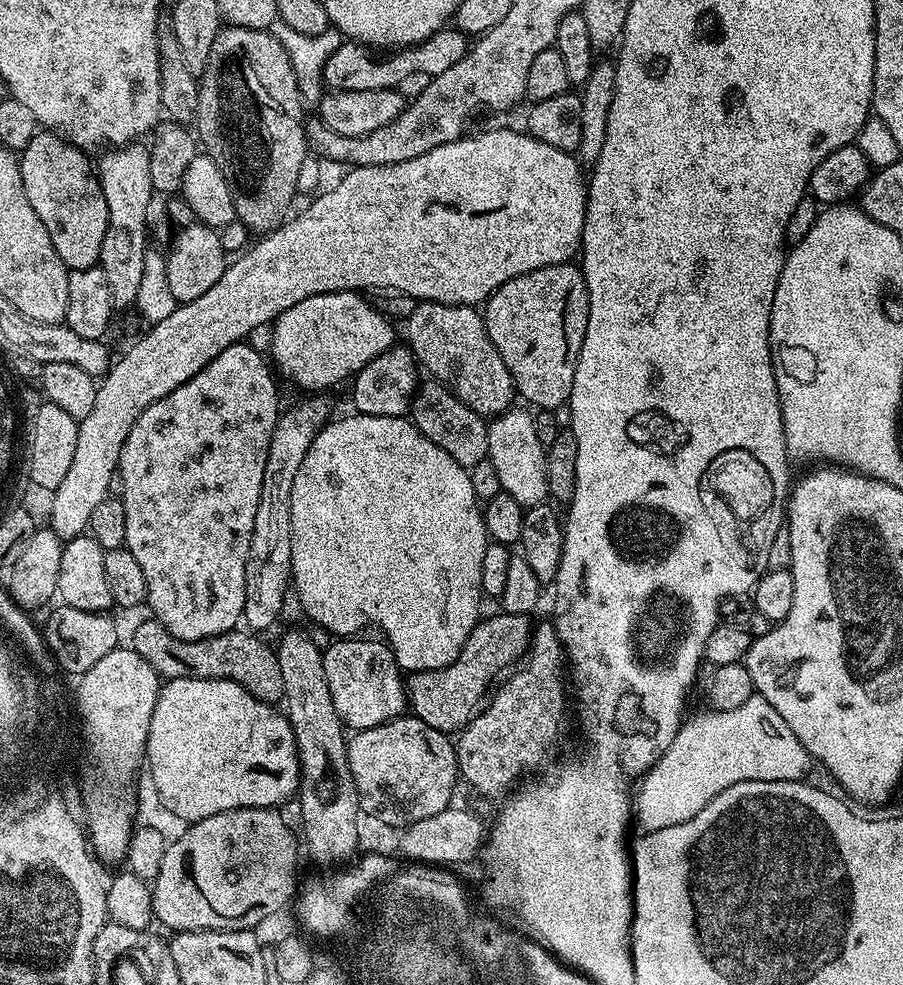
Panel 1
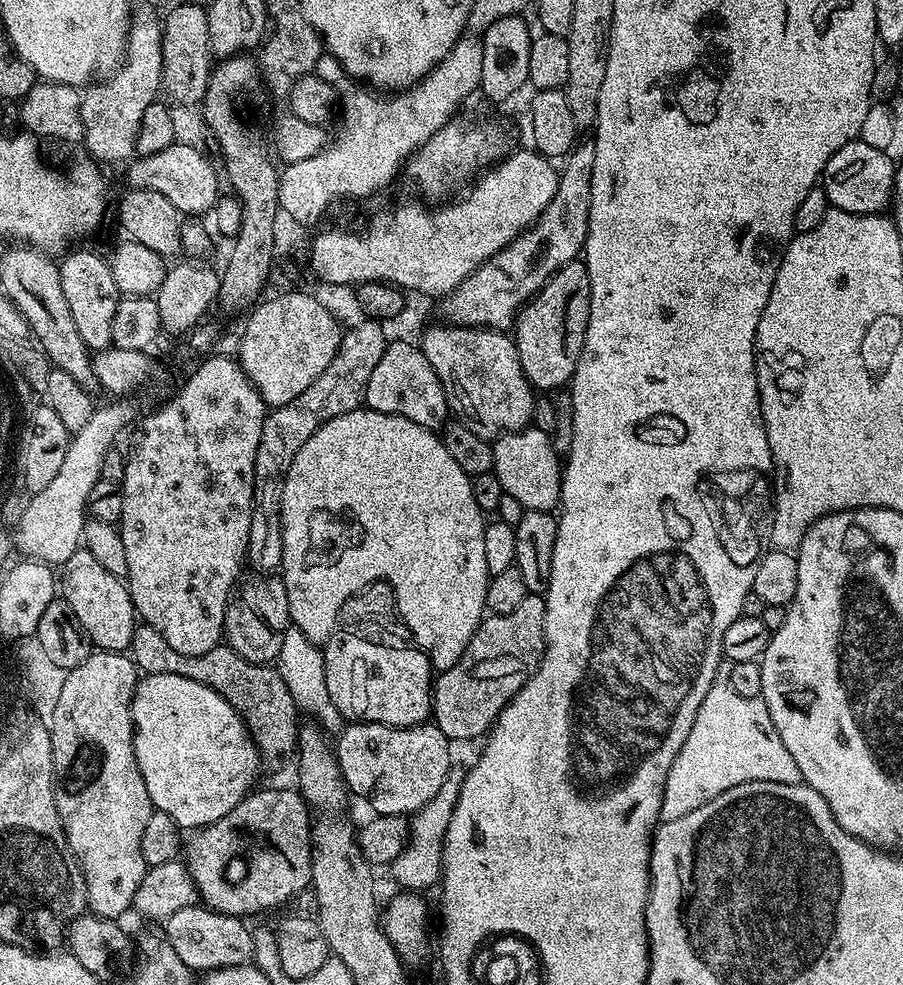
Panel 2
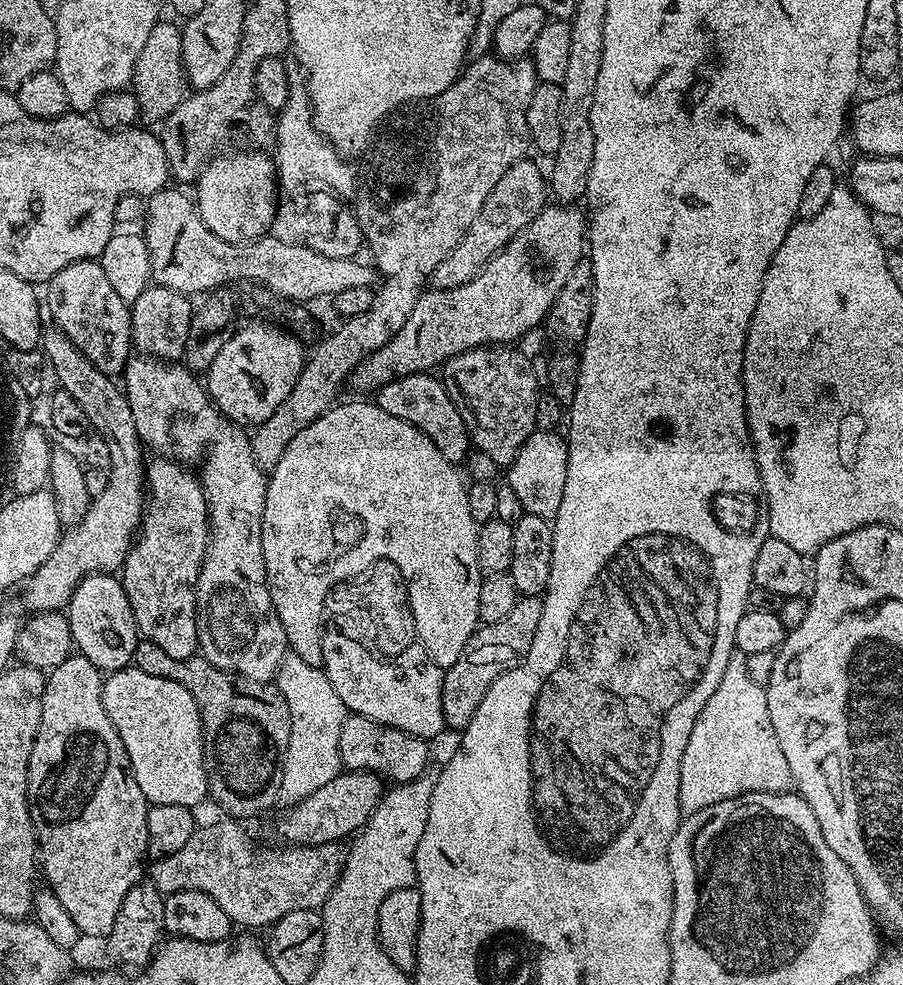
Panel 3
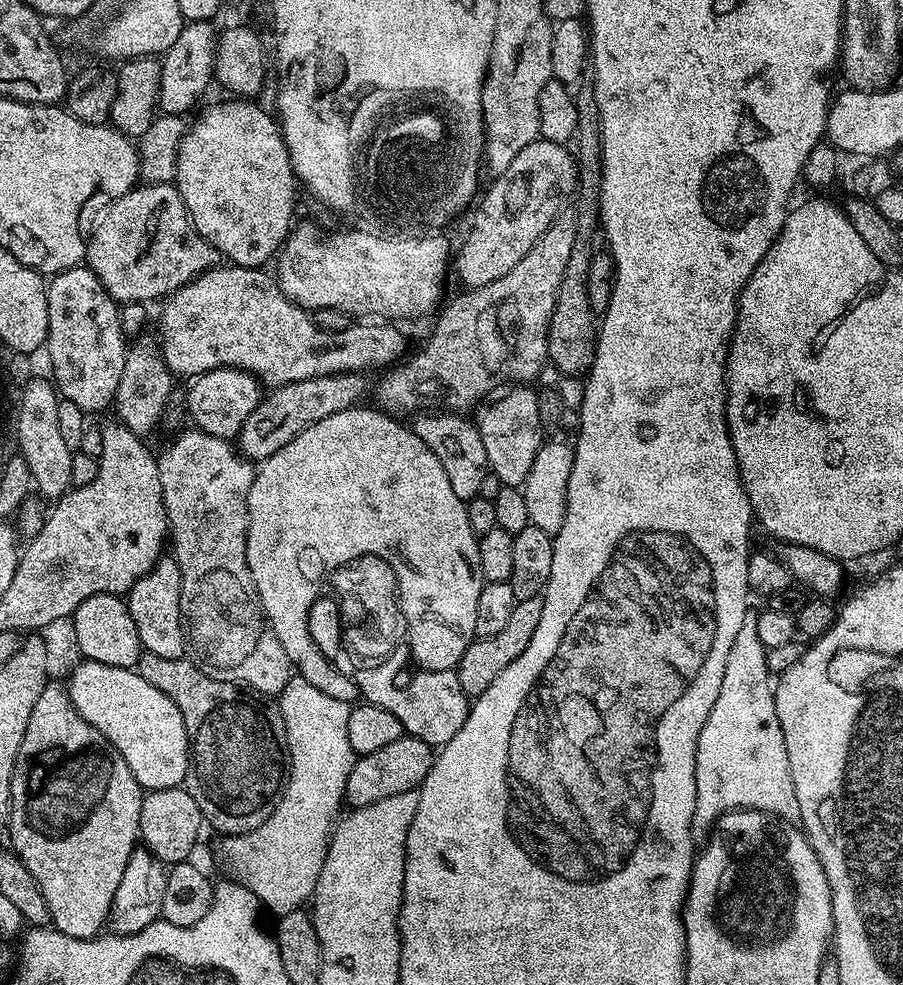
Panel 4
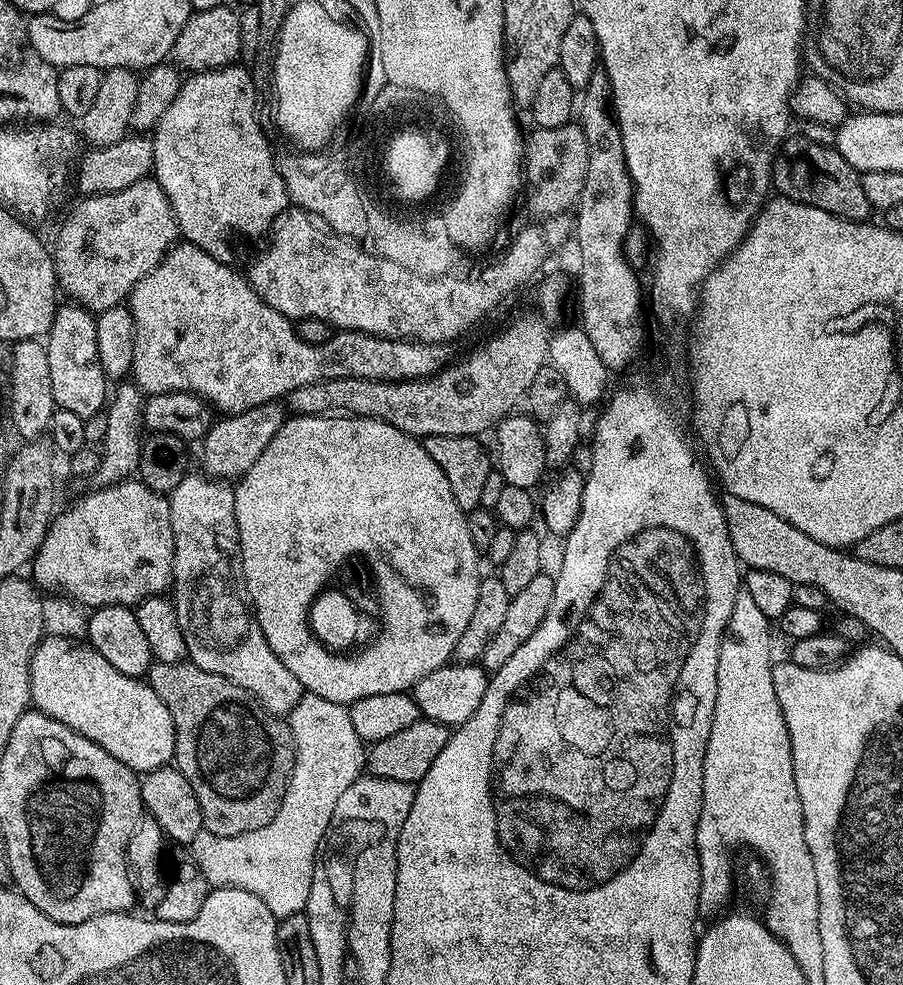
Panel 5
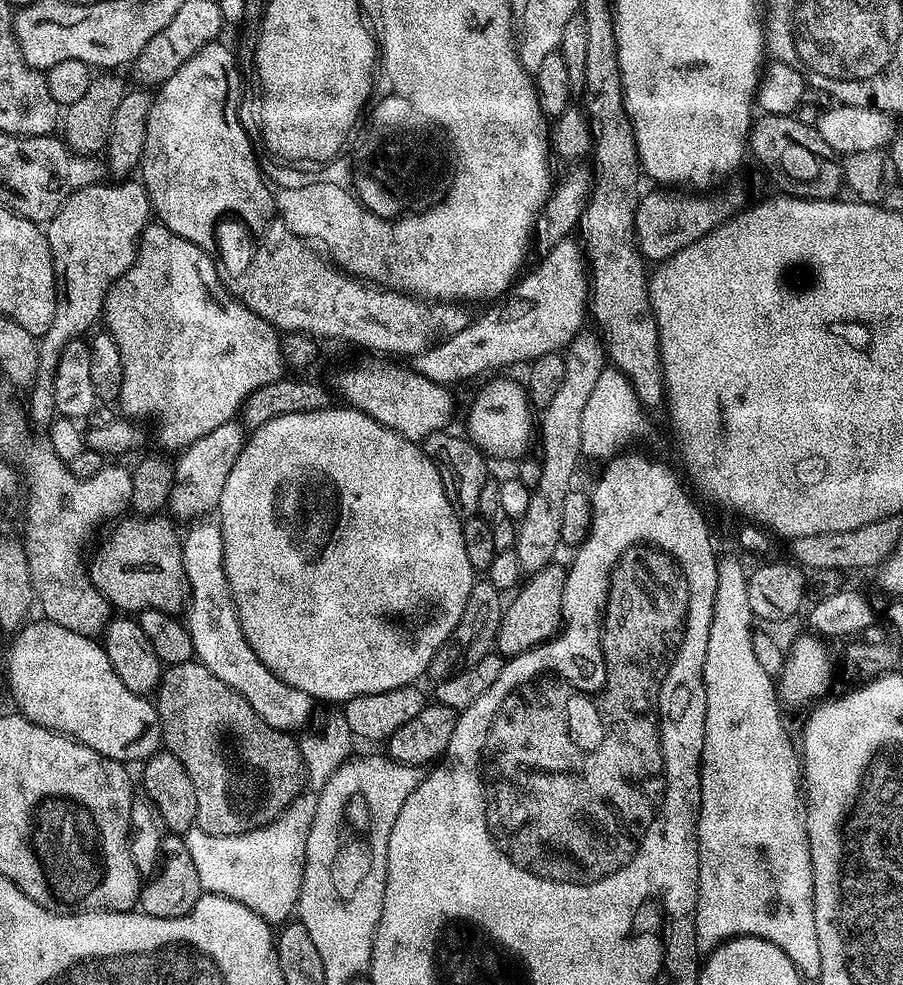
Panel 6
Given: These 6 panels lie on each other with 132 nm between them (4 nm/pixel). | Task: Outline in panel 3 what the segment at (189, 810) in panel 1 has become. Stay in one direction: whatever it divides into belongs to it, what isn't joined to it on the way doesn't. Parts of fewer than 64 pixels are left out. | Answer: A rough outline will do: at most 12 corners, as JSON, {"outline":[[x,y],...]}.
{"outline":[[120,668],[102,706],[149,805],[209,799],[186,686]]}

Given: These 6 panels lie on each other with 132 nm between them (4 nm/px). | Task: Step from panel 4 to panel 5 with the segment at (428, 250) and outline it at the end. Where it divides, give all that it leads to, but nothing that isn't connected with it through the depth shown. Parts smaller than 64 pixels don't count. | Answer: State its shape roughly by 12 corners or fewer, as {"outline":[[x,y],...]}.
{"outline":[[289,206],[246,272],[295,322],[453,342],[574,232],[530,222],[476,276],[424,277]]}

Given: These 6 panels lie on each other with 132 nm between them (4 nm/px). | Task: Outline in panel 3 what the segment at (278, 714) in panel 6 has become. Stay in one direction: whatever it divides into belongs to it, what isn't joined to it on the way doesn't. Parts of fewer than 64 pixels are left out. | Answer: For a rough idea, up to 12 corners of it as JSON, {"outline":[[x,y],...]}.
{"outline":[[183,366],[122,373],[141,445],[198,479],[208,549],[198,652],[275,681],[289,651],[268,593],[268,489],[245,429]]}

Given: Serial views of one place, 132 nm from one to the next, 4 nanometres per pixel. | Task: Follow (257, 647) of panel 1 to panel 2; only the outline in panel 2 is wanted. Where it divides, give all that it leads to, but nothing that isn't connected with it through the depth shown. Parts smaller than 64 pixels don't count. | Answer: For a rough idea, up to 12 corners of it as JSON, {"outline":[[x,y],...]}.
{"outline":[[146,623],[141,673],[194,678],[234,706],[265,761],[297,747],[298,709],[271,663],[224,642],[178,654]]}

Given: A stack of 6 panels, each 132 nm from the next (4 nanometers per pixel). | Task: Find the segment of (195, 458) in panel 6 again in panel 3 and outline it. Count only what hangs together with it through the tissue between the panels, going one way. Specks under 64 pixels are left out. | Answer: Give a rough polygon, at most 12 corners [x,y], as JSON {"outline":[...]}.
{"outline":[[549,203],[472,281],[420,295],[353,370],[372,394],[541,327],[586,256]]}

